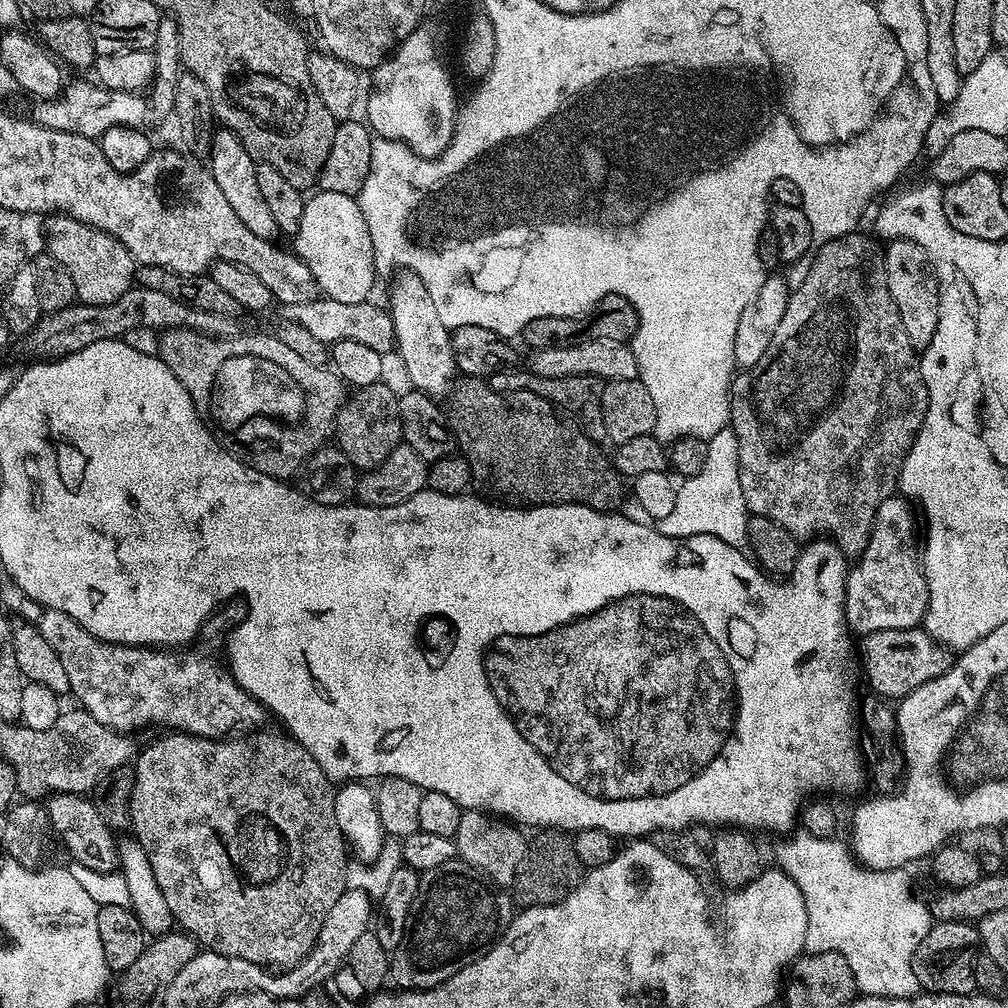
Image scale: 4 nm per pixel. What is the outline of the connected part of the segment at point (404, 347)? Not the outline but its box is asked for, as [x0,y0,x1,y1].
[388,270,458,400]

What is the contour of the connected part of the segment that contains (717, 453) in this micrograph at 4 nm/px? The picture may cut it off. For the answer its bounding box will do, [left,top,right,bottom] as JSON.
[656,427,749,549]

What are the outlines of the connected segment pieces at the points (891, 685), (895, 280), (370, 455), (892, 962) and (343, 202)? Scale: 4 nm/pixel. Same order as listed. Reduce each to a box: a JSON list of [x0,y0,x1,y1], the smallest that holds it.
[[858,627,953,702],[883,240,940,350],[338,382,403,470],[777,830,934,998],[294,191,378,302]]

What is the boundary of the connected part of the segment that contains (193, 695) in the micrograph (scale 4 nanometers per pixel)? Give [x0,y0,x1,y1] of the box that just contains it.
[39,590,266,738]

